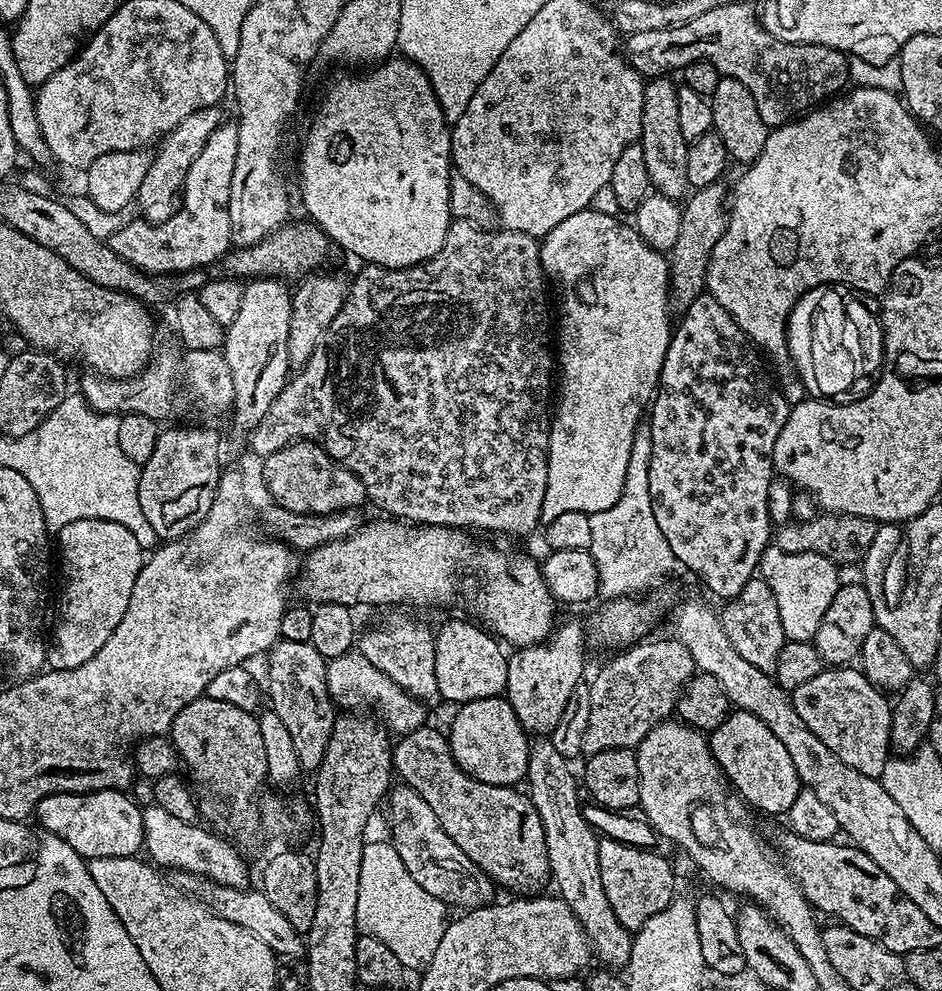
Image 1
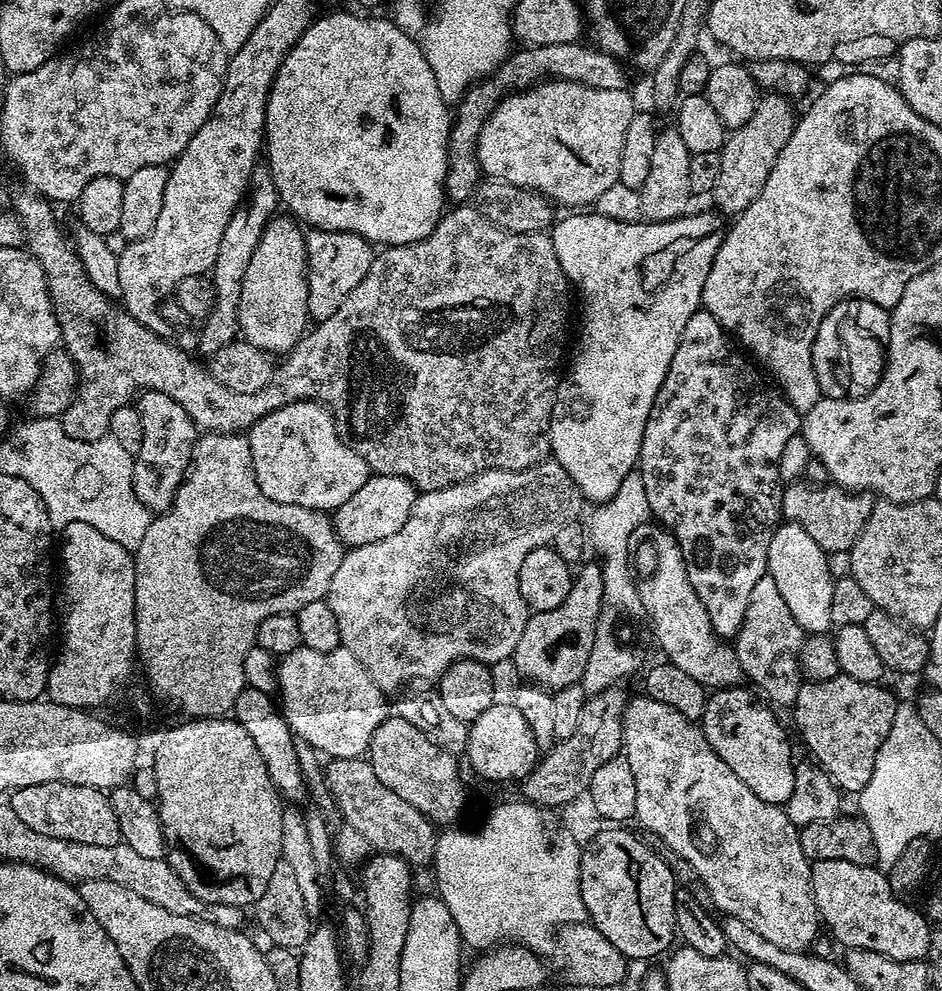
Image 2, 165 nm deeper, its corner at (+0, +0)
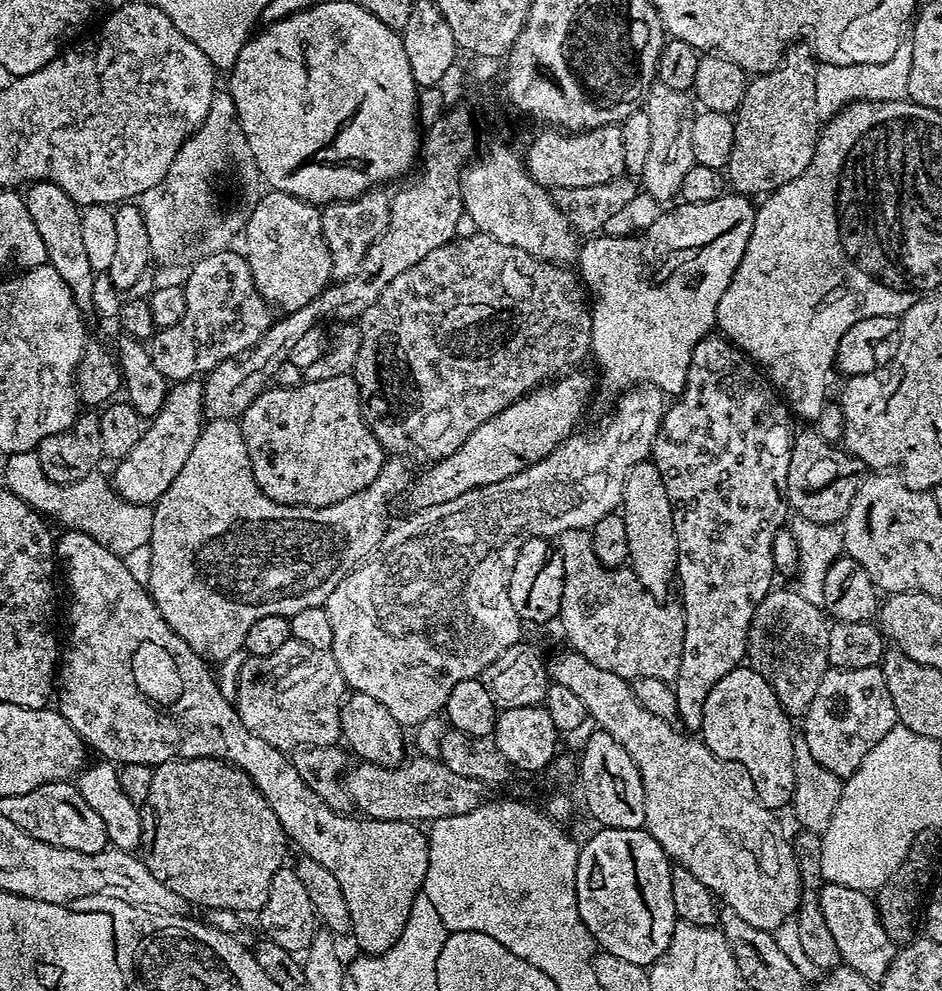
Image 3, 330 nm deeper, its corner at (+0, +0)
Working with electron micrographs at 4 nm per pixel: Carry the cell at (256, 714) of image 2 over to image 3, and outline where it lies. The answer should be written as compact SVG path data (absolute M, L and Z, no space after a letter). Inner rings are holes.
M101 544L96 548L86 548L86 558L69 558L66 562L68 588L72 591L72 605L68 608L68 616L72 619L72 629L68 632L68 649L65 652L63 649L62 655L58 660L58 696L60 692L58 710L64 715L66 722L70 722L70 726L74 726L76 733L84 739L85 745L91 751L93 748L94 751L101 752L104 755L101 757L105 761L115 762L117 765L150 764L155 766L167 760L189 760L190 758L206 758L207 756L214 756L217 760L226 761L227 764L235 764L236 767L242 769L252 779L254 786L266 798L270 810L274 810L274 814L278 814L278 822L282 822L284 832L288 835L289 841L295 847L297 844L302 850L300 852L305 857L321 863L322 866L334 874L334 877L338 878L338 883L345 894L347 909L352 919L350 936L356 939L357 946L361 948L360 952L370 956L380 956L390 950L397 938L399 938L399 935L402 934L403 927L406 926L406 920L410 916L410 908L414 905L416 896L422 892L424 887L426 866L430 862L428 838L425 829L420 829L423 827L419 823L407 820L370 820L367 818L351 820L348 814L335 812L333 808L328 807L326 802L322 802L322 798L318 798L318 794L314 794L314 790L310 790L306 786L306 782L302 782L302 777L299 776L298 770L294 770L291 759L281 749L270 746L270 742L258 738L258 734L254 734L252 729L240 721L240 716L236 713L235 703L224 694L217 684L217 677L214 675L209 661L205 660L204 657L194 650L190 650L187 642L182 638L178 638L178 634L174 634L170 630L166 618L162 618L158 606L152 601L152 596L148 593L147 587L141 581L139 584L136 581L135 574L124 564L127 563L121 557L116 556L109 548Z

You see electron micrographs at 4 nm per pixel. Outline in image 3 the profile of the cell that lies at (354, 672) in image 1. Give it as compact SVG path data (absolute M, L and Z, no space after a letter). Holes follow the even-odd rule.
M294 639L269 656L249 656L234 691L240 721L281 750L336 744L341 739L340 706L345 699L344 675L332 653L319 652Z

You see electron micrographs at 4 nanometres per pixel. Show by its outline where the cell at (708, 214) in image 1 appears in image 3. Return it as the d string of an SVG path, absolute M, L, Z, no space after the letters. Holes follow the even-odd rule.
M797 42L784 53L780 65L769 72L759 73L749 79L748 89L740 107L734 113L734 150L730 150L730 162L726 169L726 180L737 193L749 198L763 198L769 192L786 186L814 158L816 143L822 131L822 117L818 114L818 61L807 42Z

